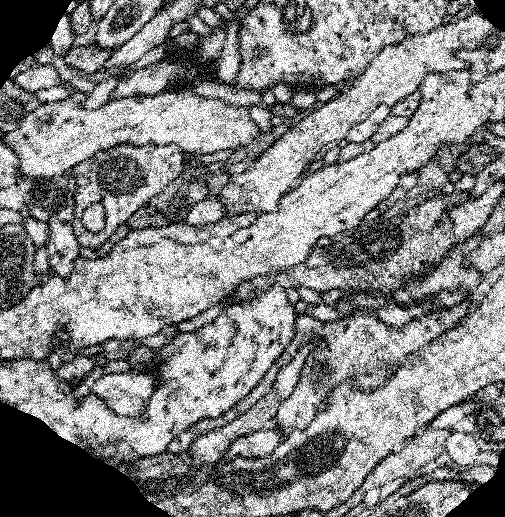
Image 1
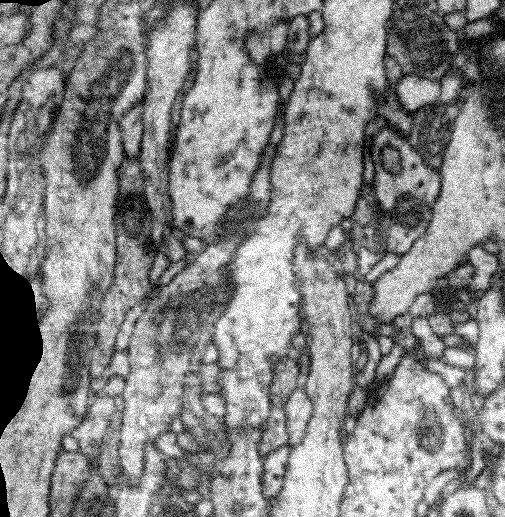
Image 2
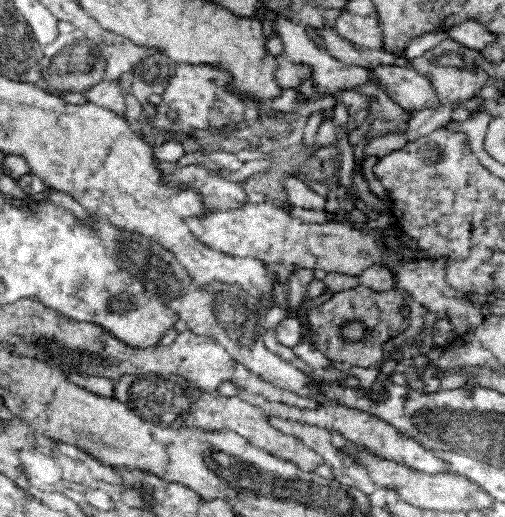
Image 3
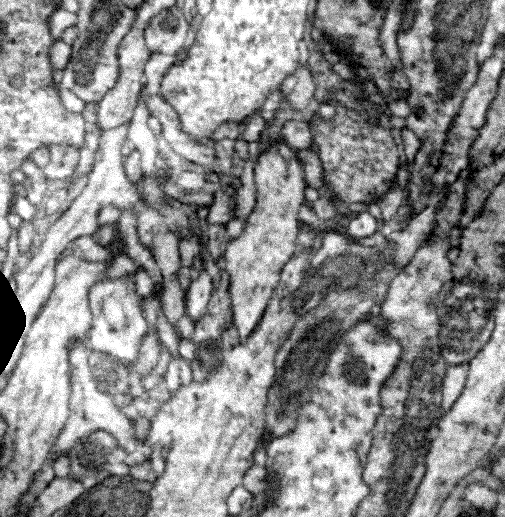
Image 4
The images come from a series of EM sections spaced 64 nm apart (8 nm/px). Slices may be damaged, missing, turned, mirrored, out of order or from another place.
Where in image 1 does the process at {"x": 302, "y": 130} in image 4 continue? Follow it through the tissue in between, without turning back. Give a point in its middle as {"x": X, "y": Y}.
{"x": 362, "y": 133}

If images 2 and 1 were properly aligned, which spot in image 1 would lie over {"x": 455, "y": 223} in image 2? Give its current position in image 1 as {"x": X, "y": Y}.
{"x": 91, "y": 131}

